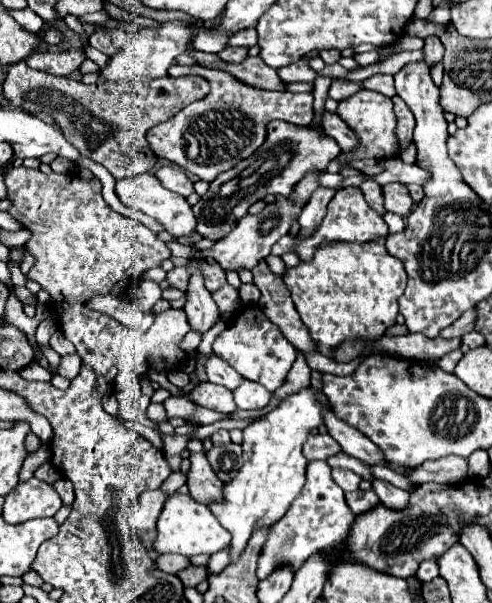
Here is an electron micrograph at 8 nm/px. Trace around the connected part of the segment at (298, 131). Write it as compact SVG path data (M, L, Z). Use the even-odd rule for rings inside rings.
M271 120L263 146L251 158L239 162L239 166L233 166L231 170L215 178L215 182L209 184L207 194L201 196L201 200L193 206L197 232L203 238L221 240L225 234L229 234L229 230L233 230L239 218L247 214L251 204L267 196L289 194L295 182L305 176L305 172L323 172L327 168L327 162L331 162L339 154L339 150L339 144L331 136L321 134L315 126L295 126L283 120Z

